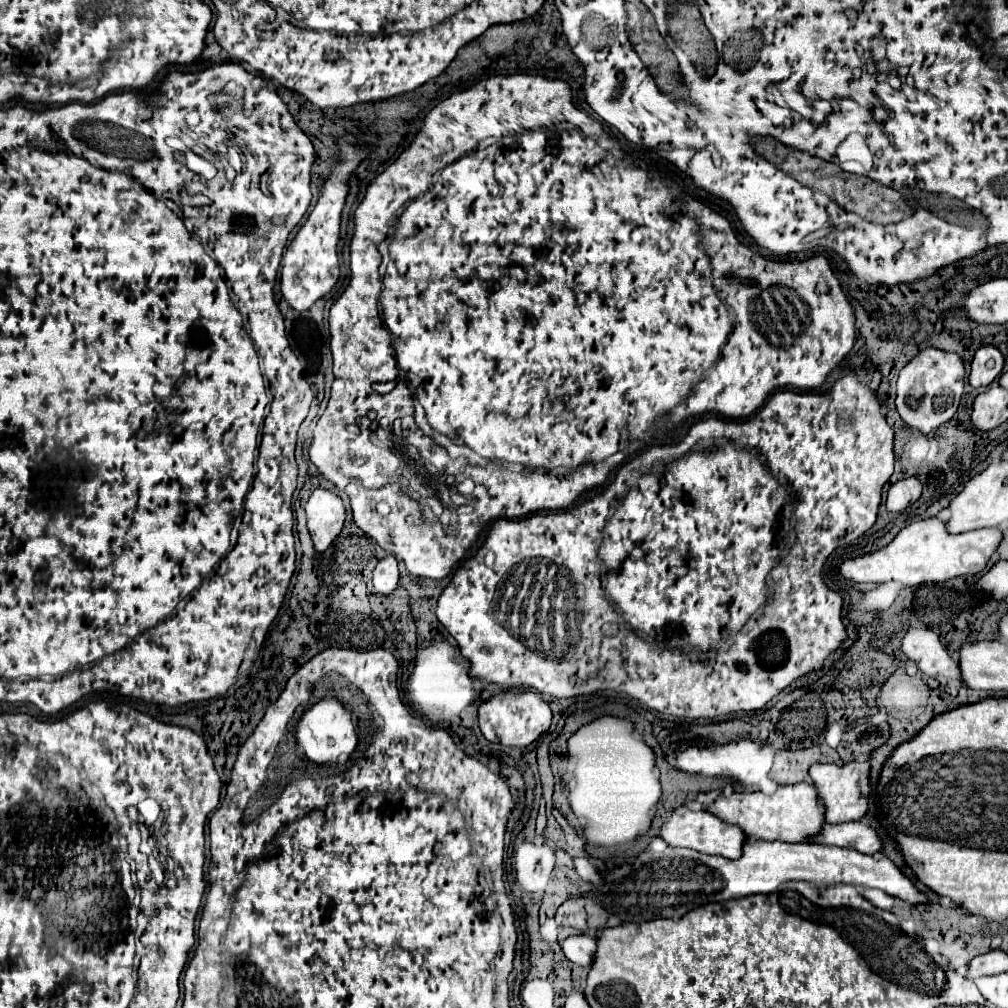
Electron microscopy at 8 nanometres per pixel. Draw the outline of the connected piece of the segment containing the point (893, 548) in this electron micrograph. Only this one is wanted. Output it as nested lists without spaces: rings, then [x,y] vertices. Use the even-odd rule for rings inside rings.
[[[927,518],[905,526],[885,548],[845,560],[839,574],[851,582],[899,582],[903,586],[919,586],[931,582],[945,582],[957,576],[975,576],[985,570],[991,554],[1001,542],[1001,530],[981,528],[963,534],[947,534],[937,518]]]

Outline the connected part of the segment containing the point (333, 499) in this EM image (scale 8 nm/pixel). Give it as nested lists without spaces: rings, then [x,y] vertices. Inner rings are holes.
[[[317,488],[311,492],[307,504],[307,528],[315,542],[317,552],[325,552],[327,546],[339,536],[345,522],[343,500],[331,490]]]

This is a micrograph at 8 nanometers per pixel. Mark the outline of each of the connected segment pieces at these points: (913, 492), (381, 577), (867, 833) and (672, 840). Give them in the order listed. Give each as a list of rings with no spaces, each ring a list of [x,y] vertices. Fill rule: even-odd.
[[[917,476],[903,478],[895,484],[891,484],[887,492],[887,510],[891,512],[901,512],[909,504],[913,504],[921,496],[921,482]]]
[[[387,556],[387,558],[379,560],[379,564],[373,570],[375,592],[391,594],[397,588],[397,580],[399,580],[399,570],[397,570],[395,556]]]
[[[859,820],[845,824],[823,824],[819,834],[811,836],[809,842],[845,846],[861,854],[875,854],[881,850],[881,840],[877,832]]]
[[[677,808],[671,814],[667,814],[663,826],[661,826],[661,834],[659,834],[669,846],[683,846],[683,848],[693,848],[701,854],[719,854],[723,858],[739,858],[741,854],[741,846],[747,840],[745,834],[735,828],[733,824],[725,824],[723,820],[715,818],[709,812],[693,812],[687,808]]]

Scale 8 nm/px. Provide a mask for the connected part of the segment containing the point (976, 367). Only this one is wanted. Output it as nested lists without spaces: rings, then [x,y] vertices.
[[[981,346],[971,362],[969,386],[975,390],[989,386],[1001,374],[1003,362],[1003,354],[995,346]]]

